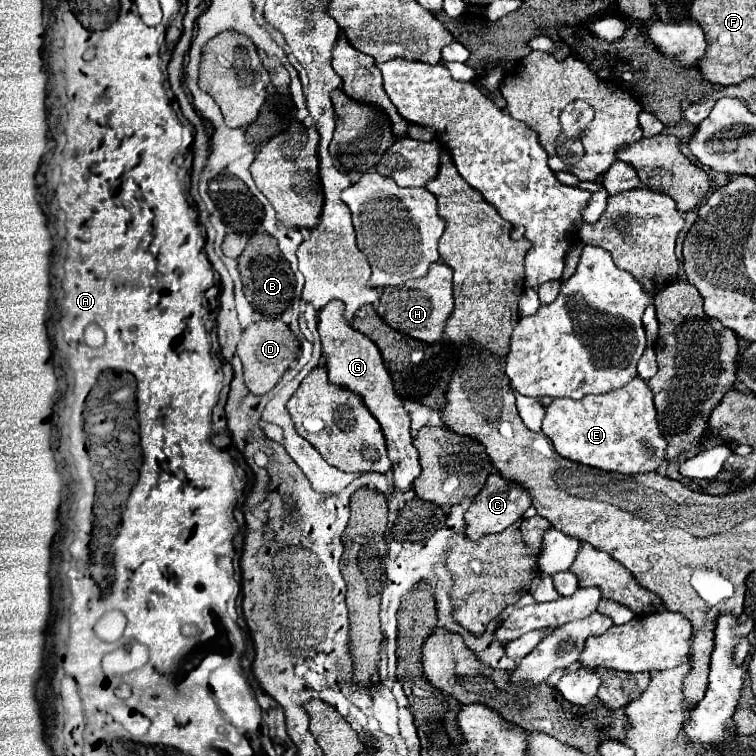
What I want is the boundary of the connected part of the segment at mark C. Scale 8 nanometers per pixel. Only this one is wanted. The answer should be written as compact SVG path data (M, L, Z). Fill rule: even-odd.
M495 472L487 478L483 490L473 498L471 506L465 512L465 524L467 524L465 534L471 540L479 540L483 534L503 532L507 526L511 526L515 520L519 520L529 506L531 506L531 496L523 488L519 488L519 484L507 482Z

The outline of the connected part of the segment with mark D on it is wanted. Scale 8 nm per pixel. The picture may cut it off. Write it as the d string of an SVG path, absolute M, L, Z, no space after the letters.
M261 320L261 322L255 322L243 330L243 336L237 344L237 356L243 362L245 386L253 394L267 394L279 382L283 372L297 360L299 340L289 330L289 326L283 324L281 320Z

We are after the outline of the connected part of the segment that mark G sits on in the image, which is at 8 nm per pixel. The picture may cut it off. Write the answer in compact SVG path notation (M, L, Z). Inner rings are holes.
M333 300L329 302L321 312L317 320L317 330L321 336L321 352L325 358L325 368L331 384L343 386L363 398L363 404L369 408L369 412L377 418L381 424L385 442L387 442L387 456L393 462L393 480L397 490L411 490L413 480L419 476L421 466L419 466L419 456L415 446L411 444L411 434L409 434L409 412L405 410L401 398L393 390L393 382L389 378L389 372L383 364L381 352L371 344L367 336L361 332L353 330L349 322L343 318L343 302ZM389 384L391 384L391 394L389 394Z

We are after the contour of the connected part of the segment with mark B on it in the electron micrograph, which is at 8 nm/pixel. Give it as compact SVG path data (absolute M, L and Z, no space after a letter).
M253 234L247 242L247 248L237 258L237 262L239 262L239 272L245 284L249 284L249 288L243 288L243 292L257 312L261 312L265 318L273 318L283 314L291 306L293 292L295 292L295 276L287 260L281 256L281 250L273 236Z

